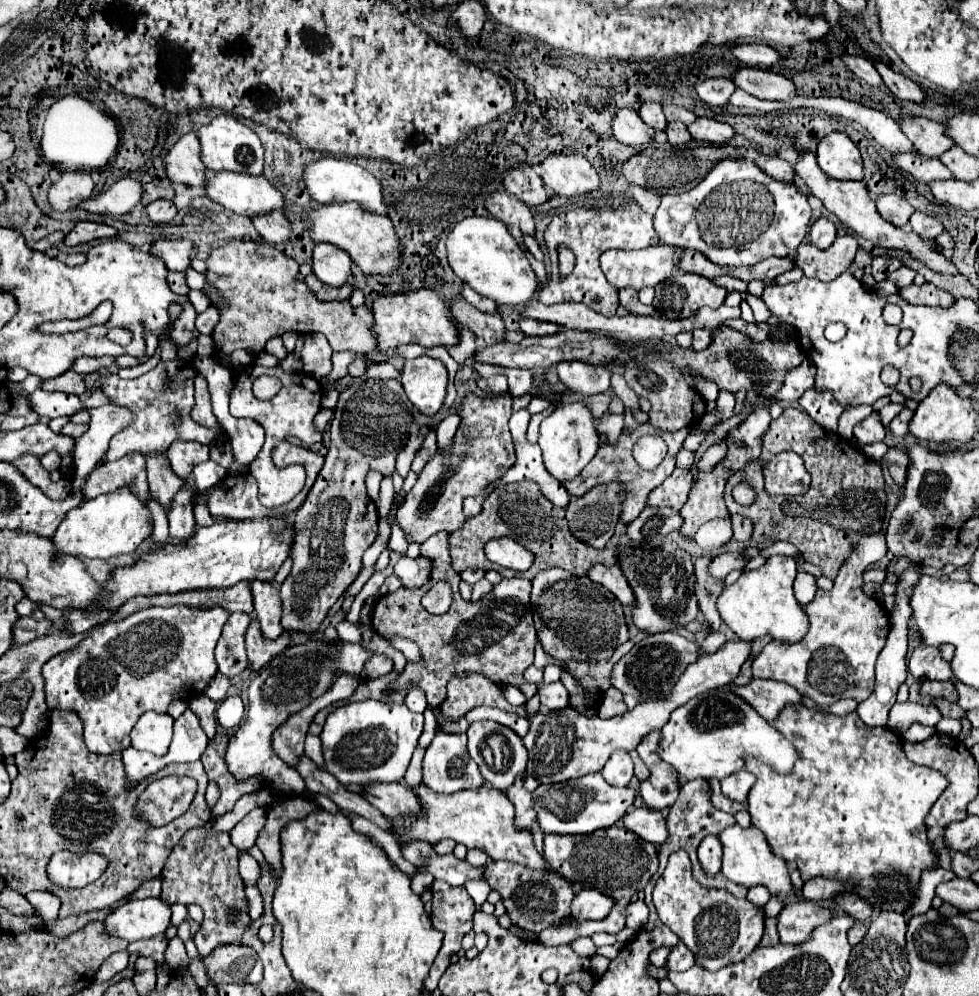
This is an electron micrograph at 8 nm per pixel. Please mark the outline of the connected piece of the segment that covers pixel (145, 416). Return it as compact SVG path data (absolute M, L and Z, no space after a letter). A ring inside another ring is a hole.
M175 357L171 361L159 361L155 369L149 373L141 375L139 379L125 381L117 373L107 373L101 379L99 389L109 397L113 405L127 407L133 415L135 421L133 425L125 427L123 431L115 433L111 437L109 449L103 457L103 463L107 461L117 461L123 455L131 451L139 451L143 455L147 453L165 453L173 441L197 441L204 445L209 445L213 441L213 432L204 426L199 425L193 419L189 419L189 411L195 405L194 398L194 378L197 376L193 363ZM175 417L179 417L179 427L175 427Z

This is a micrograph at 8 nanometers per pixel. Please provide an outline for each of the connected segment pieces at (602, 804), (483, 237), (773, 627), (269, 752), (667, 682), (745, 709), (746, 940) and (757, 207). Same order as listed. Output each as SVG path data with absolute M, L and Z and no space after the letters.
M589 773L579 779L571 779L555 785L539 785L533 791L537 823L543 833L559 833L559 835L581 835L593 833L597 829L605 829L615 825L627 809L633 805L637 791L633 787L613 787L609 785L601 773Z
M465 217L459 223L455 223L455 227L451 229L451 233L447 237L447 259L449 259L453 273L461 281L465 281L469 287L473 287L479 295L491 297L493 301L497 301L501 305L525 305L537 291L537 277L531 271L525 253L521 251L517 241L511 237L505 223L501 223L495 217Z
M781 555L769 557L769 561L759 569L743 571L741 577L733 585L727 585L721 591L721 595L717 597L717 611L723 619L723 623L743 641L753 641L753 639L769 635L775 641L795 643L799 637L803 637L807 633L807 627L809 627L809 619L807 619L807 615L803 613L801 605L797 603L797 599L793 595L795 575L797 575L797 563L791 557L781 557Z
M307 641L303 645L289 647L281 655L277 655L249 683L247 719L231 735L229 745L227 745L227 753L225 753L225 763L227 763L229 773L239 781L249 779L249 777L263 777L263 781L269 787L279 789L281 793L301 795L305 791L305 783L295 769L287 767L275 755L273 745L271 745L271 735L293 713L301 711L313 699L317 699L321 693L325 693L329 689L329 685L333 683L337 673L359 675L363 669L363 663L369 657L371 657L371 651L367 651L363 645L351 645L351 643L331 645L329 641L325 641L325 643L323 641Z
M667 631L667 633L657 633L649 635L643 641L635 643L635 647L619 659L619 663L613 665L611 673L611 687L619 689L623 693L623 699L629 709L635 705L649 701L649 699L659 699L671 691L679 675L685 671L689 663L693 663L699 657L699 649L693 641L685 639L677 631Z
M727 689L707 691L677 707L669 723L661 729L659 757L669 763L679 777L691 779L723 779L743 769L743 757L757 757L779 773L789 773L797 761L797 751L789 739L779 735L753 707Z
M680 849L671 853L663 875L653 889L653 905L659 919L679 935L679 939L693 951L697 963L709 971L717 971L729 963L745 959L761 941L763 909L747 899L733 897L727 889L711 891L693 879L689 855Z
M721 159L691 191L681 195L663 195L661 205L653 217L653 227L663 245L701 251L717 265L743 267L755 265L773 255L793 255L807 233L809 219L811 207L807 201L807 193L803 193L795 183L783 183L769 177L751 159Z

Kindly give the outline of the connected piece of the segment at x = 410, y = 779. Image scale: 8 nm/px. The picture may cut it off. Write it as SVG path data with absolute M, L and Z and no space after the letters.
M415 749L413 759L409 763L409 769L405 773L405 783L409 787L417 787L417 783L421 783L421 761L423 761L423 749Z

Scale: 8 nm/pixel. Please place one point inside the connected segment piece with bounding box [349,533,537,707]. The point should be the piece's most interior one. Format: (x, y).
(495, 636)

